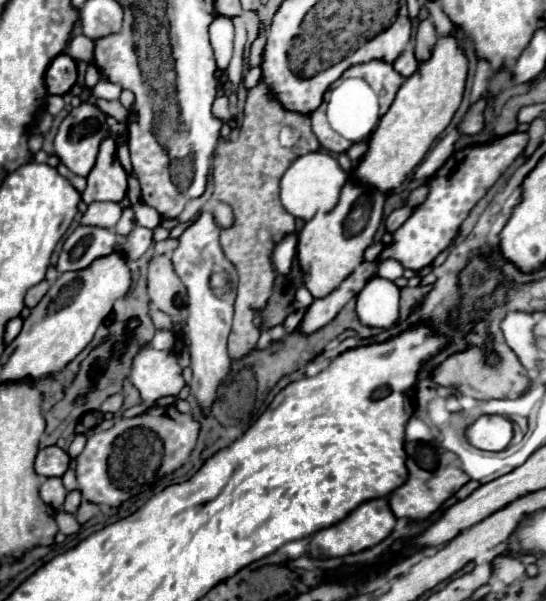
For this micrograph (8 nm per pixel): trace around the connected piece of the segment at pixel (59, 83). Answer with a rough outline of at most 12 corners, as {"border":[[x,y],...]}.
{"border":[[56,56],[46,72],[48,94],[66,94],[76,84],[78,64]]}

